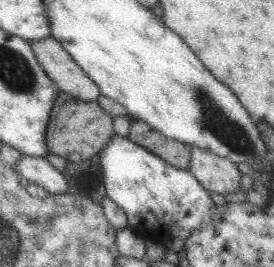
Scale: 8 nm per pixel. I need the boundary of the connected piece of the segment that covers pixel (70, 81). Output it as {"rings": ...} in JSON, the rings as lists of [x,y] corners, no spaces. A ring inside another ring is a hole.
{"rings":[[[50,36],[29,42],[34,58],[60,92],[92,102],[98,97],[98,86],[70,59],[68,53]]]}

